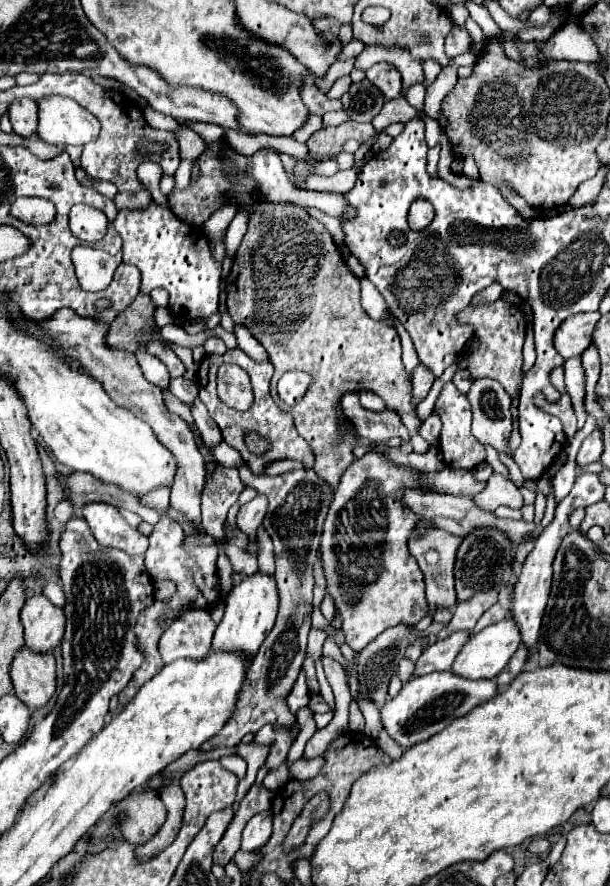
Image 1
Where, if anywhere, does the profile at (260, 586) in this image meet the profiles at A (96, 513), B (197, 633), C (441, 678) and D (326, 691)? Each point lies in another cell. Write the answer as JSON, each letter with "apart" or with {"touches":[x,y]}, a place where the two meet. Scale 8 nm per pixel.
{"A":"apart","B":{"touches":[212,635]},"C":"apart","D":"apart"}

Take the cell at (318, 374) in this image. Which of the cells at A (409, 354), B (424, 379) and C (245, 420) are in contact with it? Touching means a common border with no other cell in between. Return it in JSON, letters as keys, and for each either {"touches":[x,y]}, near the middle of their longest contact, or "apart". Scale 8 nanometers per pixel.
{"A":{"touches":[401,351]},"B":{"touches":[411,394]},"C":{"touches":[301,436]}}

